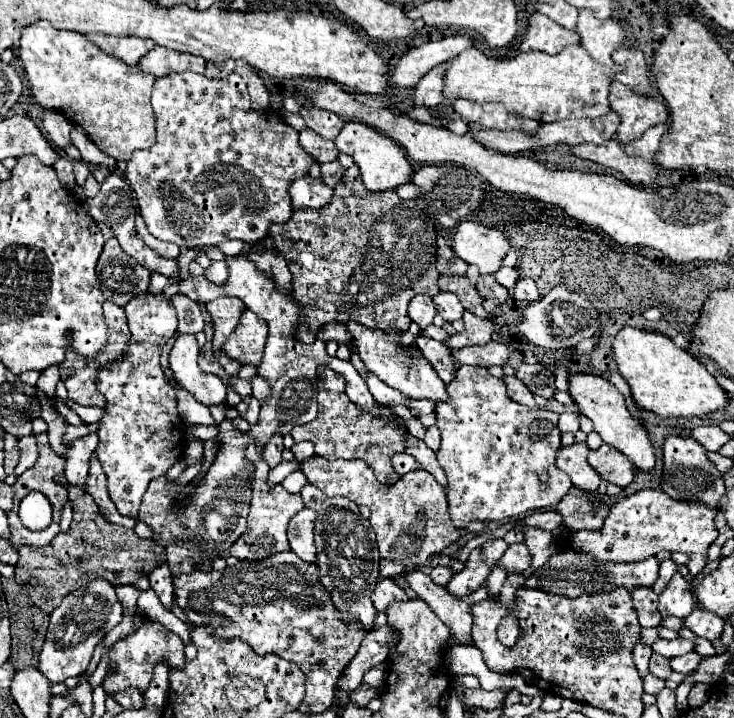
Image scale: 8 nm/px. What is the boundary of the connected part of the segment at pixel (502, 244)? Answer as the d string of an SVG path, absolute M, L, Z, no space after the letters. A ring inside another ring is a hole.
M461 222L453 238L455 254L475 264L481 274L495 274L509 248L509 240L499 230L475 222Z

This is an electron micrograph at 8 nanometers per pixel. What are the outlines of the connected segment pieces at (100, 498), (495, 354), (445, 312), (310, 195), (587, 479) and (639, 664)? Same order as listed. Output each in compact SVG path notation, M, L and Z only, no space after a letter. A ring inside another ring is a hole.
M93 454L93 458L91 458L91 470L89 470L89 476L87 476L87 478L89 478L89 480L85 482L85 492L93 496L95 504L99 506L99 512L103 512L103 516L105 516L109 522L113 522L113 524L133 528L137 520L131 518L131 516L119 514L117 508L115 508L115 504L113 504L113 500L107 496L107 480L105 480L105 476L103 476L103 468L101 468L99 460L95 458L95 454Z
M487 342L483 346L467 346L459 350L451 350L455 362L473 364L473 366L503 366L509 358L509 348L501 342Z
M439 292L437 296L433 296L433 302L445 322L455 322L463 314L463 306L461 306L459 298L455 298L455 294L451 294L451 292Z
M303 176L303 178L295 180L295 184L291 182L289 194L291 194L291 202L293 202L295 210L299 210L299 208L315 208L317 210L331 202L333 188L329 188L323 180Z
M571 444L567 448L559 448L557 468L571 478L573 486L585 492L595 492L601 484L601 476L593 472L593 468L589 468L587 452L589 448L585 444Z
M641 642L633 650L633 662L635 662L635 668L637 668L637 672L639 672L641 678L645 678L649 674L647 664L649 664L649 656L651 654L653 654L653 650L649 646L643 646Z

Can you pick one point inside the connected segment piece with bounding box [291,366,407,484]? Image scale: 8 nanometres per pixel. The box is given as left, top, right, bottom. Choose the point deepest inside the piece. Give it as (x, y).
(341, 430)

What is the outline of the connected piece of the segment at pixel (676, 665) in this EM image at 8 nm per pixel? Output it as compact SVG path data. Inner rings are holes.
M689 652L689 654L683 654L683 656L679 656L679 658L673 658L673 660L671 660L671 668L673 668L675 672L689 674L689 672L693 672L693 670L697 668L699 660L701 660L701 658L699 658L697 652Z

